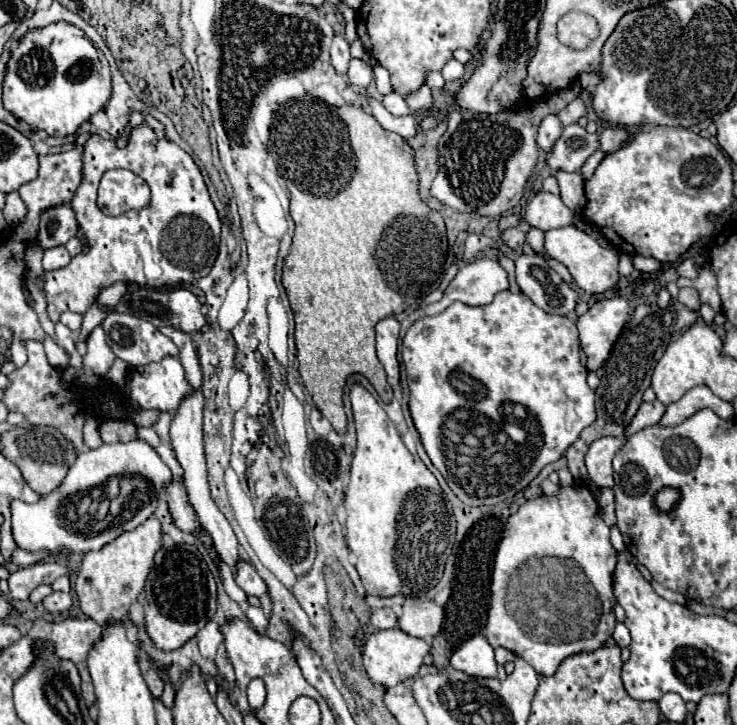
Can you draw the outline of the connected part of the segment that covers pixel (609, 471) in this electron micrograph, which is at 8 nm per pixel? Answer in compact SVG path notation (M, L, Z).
M603 436L597 438L591 446L589 452L585 456L585 464L589 470L591 480L599 486L599 488L613 488L613 456L621 450L621 444L625 444L625 440L615 438L615 436Z

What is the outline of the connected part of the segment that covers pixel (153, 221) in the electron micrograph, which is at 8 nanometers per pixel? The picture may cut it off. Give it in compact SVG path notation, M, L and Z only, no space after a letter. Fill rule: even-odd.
M141 124L131 130L129 144L119 150L115 146L115 140L105 140L97 134L93 134L85 142L85 154L83 154L83 182L77 188L71 208L77 216L77 222L81 230L87 236L89 242L89 252L75 256L65 268L45 272L45 294L47 294L47 314L53 322L59 322L59 316L63 312L79 312L85 314L87 308L95 302L97 294L115 284L115 282L133 282L139 286L153 286L153 288L163 288L163 286L185 286L191 284L193 280L199 280L201 276L207 276L215 258L217 258L217 248L219 248L219 232L221 232L221 222L219 214L209 198L207 186L203 182L203 176L193 162L193 158L181 150L177 144L169 142L167 138L155 136L155 132L147 126ZM109 168L127 168L139 174L147 184L151 186L151 204L139 212L125 212L121 216L105 216L97 208L97 184L99 176L107 172Z

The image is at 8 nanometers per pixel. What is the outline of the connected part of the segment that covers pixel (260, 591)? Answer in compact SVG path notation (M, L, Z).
M239 562L239 572L235 576L235 582L249 594L249 596L257 596L263 598L269 594L267 584L263 582L263 578L257 574L257 570L249 564L249 562Z

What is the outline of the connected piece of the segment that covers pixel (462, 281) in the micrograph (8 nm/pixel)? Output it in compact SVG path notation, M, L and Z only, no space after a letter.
M477 258L469 264L461 264L455 278L443 292L443 298L425 308L427 316L443 312L453 302L463 302L469 306L485 306L493 300L497 292L509 288L507 272L499 266L497 260Z

